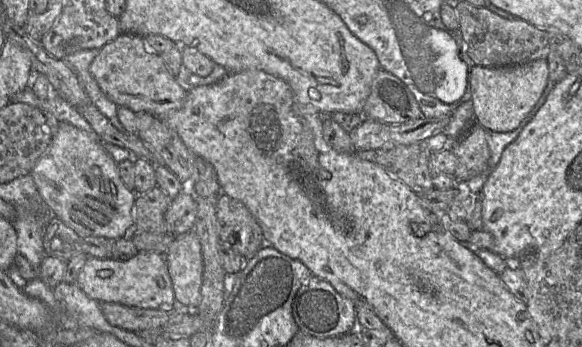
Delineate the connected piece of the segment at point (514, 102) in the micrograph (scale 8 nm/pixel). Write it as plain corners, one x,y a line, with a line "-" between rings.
545,59
504,67
470,67
470,84
475,122
485,130
511,132
515,130
537,104
548,83

